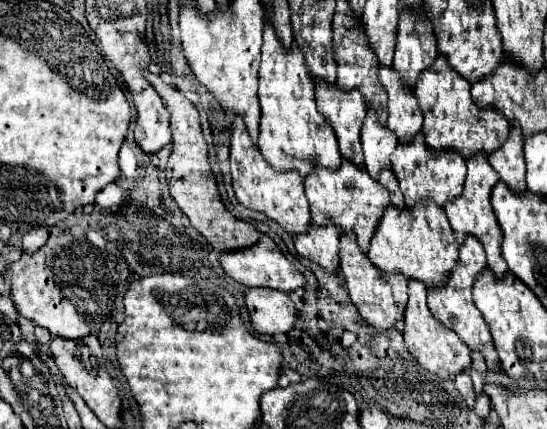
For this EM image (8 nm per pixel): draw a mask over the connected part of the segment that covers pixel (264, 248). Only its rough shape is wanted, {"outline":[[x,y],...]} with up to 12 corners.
{"outline":[[274,240],[220,254],[232,280],[282,292],[302,288],[304,276]]}

